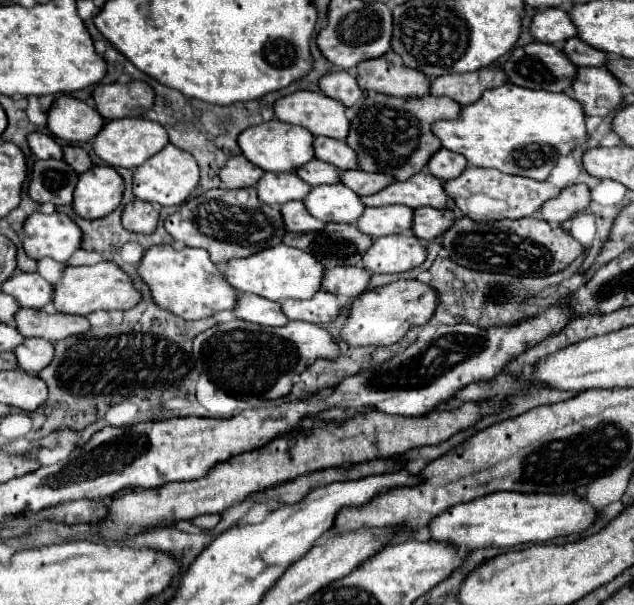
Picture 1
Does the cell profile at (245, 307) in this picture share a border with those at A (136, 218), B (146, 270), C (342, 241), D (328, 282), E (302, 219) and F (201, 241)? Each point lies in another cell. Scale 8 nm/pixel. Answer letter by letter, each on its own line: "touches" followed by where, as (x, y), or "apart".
A: apart
B: touches (235, 300)
C: apart
D: apart
E: apart
F: apart

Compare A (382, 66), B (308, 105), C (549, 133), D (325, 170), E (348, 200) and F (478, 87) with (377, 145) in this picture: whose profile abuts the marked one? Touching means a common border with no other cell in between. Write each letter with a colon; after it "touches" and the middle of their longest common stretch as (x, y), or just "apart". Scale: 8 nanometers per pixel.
A: touches (397, 96)
B: touches (348, 130)
C: touches (442, 119)
D: apart
E: apart
F: touches (446, 96)

